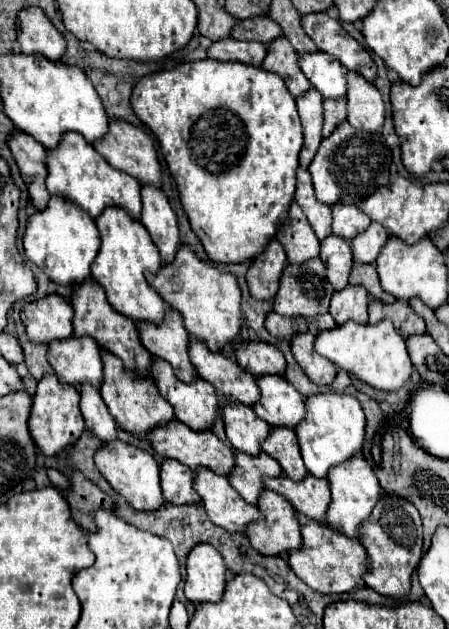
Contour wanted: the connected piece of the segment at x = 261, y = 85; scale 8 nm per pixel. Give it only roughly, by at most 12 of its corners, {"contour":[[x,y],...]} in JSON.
{"contour":[[206,58],[140,78],[194,234],[252,262],[294,200],[296,102]]}

